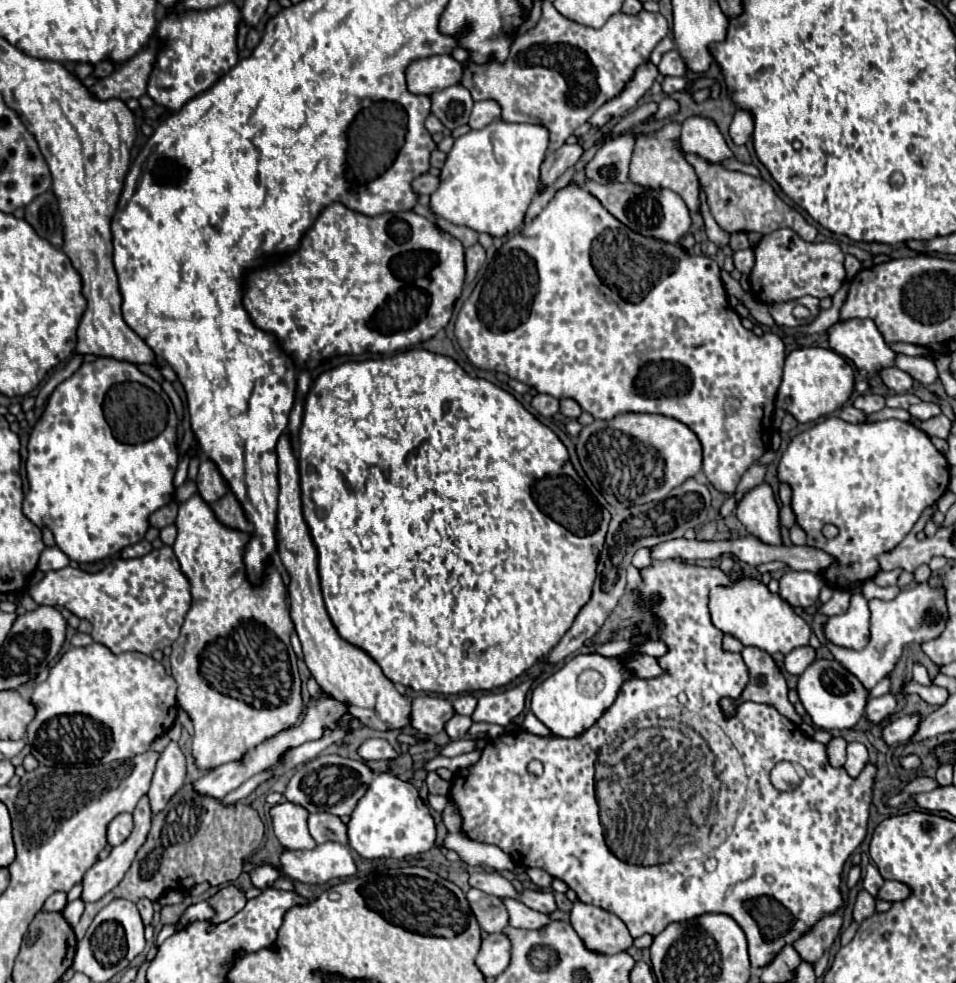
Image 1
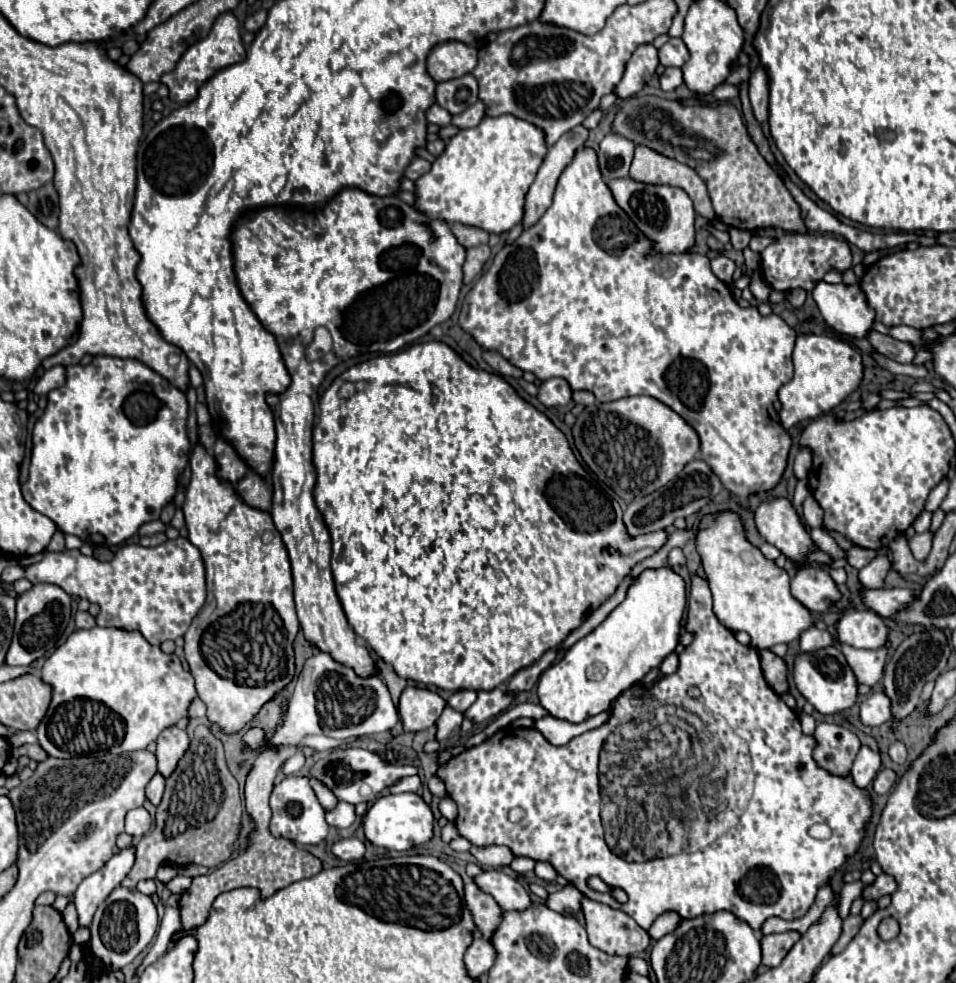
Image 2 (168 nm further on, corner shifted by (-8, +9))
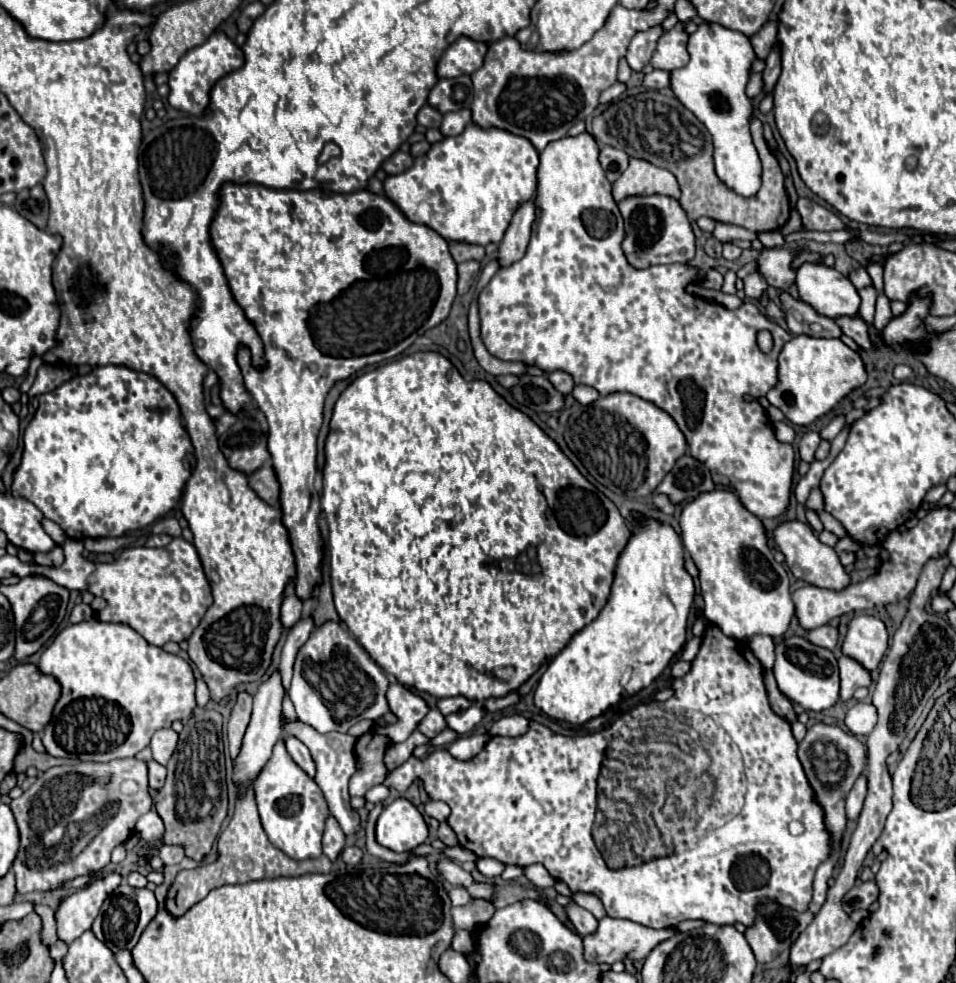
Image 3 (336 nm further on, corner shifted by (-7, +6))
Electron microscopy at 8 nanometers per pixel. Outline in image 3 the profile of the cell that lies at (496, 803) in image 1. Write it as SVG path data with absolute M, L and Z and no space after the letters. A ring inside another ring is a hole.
M709 626L701 650L691 662L691 670L673 682L675 694L665 702L665 706L709 714L739 746L745 766L745 792L741 794L739 812L721 828L707 832L695 848L681 854L655 858L621 870L607 868L601 858L589 828L593 828L595 820L597 779L603 752L613 739L615 730L603 730L587 736L561 736L543 724L531 722L523 736L495 736L475 758L465 762L455 760L445 748L433 750L425 760L411 756L407 762L391 770L383 784L403 792L415 780L421 780L431 800L441 800L451 808L447 824L457 834L459 846L471 850L479 858L495 858L503 864L529 866L539 862L555 880L565 882L573 894L595 894L603 902L609 918L627 918L649 928L669 928L693 918L703 918L719 926L735 922L751 926L755 922L755 906L769 900L777 900L781 906L805 912L811 902L815 870L829 856L831 836L823 824L823 808L813 800L813 790L797 758L797 740L791 734L791 724L771 710L761 672L763 668L747 644L727 638L717 626ZM791 820L799 820L805 826L805 832L791 836L787 830Z

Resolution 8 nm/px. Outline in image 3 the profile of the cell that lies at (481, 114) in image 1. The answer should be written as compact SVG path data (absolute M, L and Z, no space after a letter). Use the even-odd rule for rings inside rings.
M457 110L453 114L443 114L443 122L439 126L439 132L443 136L457 136L465 130L465 126L471 122L471 110Z

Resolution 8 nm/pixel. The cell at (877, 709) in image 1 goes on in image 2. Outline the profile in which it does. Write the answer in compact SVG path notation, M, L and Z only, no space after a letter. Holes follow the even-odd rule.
M884 691L872 693L860 703L860 719L868 727L878 727L890 721L890 699L886 699Z

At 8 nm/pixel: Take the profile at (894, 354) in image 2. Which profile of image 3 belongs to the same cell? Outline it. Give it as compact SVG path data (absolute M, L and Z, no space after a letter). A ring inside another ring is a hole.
M859 316L857 318L835 318L835 322L843 330L843 334L853 338L861 348L871 346L871 336L867 332L867 324Z

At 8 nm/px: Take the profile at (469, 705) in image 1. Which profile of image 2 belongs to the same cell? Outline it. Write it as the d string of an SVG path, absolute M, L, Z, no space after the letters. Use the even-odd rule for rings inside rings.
M464 689L464 691L456 691L456 693L452 693L452 697L448 699L448 705L450 705L452 709L466 711L474 701L476 701L476 691L472 691L472 689Z

